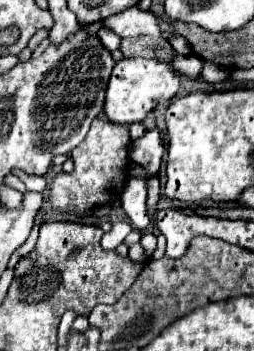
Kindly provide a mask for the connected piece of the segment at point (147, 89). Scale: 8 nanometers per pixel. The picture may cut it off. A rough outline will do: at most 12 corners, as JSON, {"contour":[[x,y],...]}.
{"contour":[[156,59],[114,65],[104,115],[142,121],[180,79]]}

